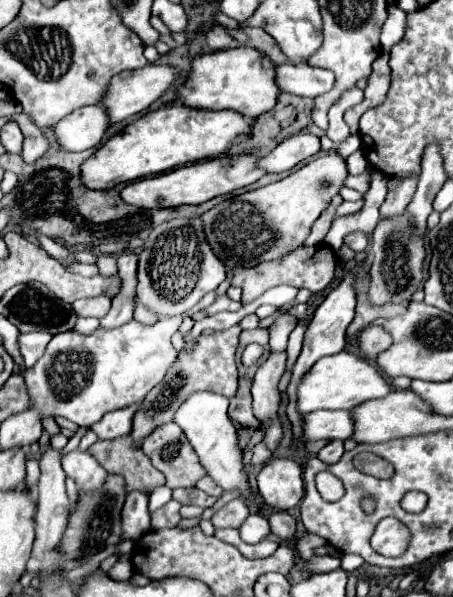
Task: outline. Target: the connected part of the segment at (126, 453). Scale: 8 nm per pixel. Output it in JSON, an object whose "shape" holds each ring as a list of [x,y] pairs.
{"shape":[[[130,434],[114,440],[98,440],[92,444],[90,452],[110,474],[124,476],[128,492],[140,490],[150,494],[154,488],[164,486],[166,482],[164,474],[152,466],[148,456],[144,456],[138,446],[134,446]]]}

